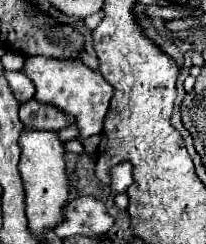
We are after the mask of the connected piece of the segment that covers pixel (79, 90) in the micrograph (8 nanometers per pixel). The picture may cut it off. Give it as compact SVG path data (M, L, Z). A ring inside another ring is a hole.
M31 56L31 58L27 58L23 72L37 86L35 98L39 102L53 104L59 110L65 110L67 114L73 114L77 118L75 126L81 132L79 140L85 140L87 136L99 134L103 130L103 120L109 110L113 86L101 76L99 70L91 70L81 60L53 60L53 58L45 58L45 56Z

